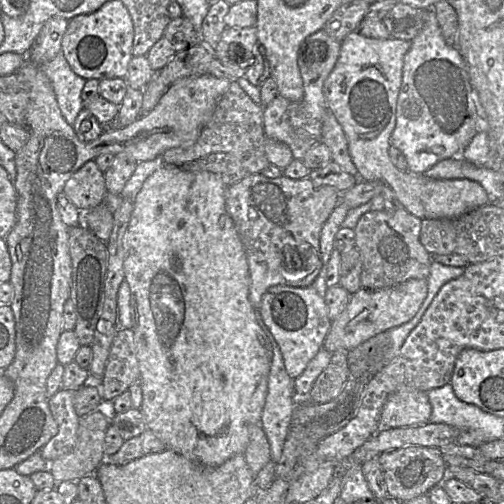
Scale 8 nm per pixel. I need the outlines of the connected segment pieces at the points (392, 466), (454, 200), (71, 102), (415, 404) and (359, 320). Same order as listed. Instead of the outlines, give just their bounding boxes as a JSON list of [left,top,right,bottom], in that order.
[[378,446,446,501],[323,31,488,220],[41,51,86,125],[378,387,431,430],[323,279,427,353]]

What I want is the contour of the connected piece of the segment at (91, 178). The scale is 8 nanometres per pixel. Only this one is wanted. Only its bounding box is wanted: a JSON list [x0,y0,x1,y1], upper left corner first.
[62,160,108,211]

